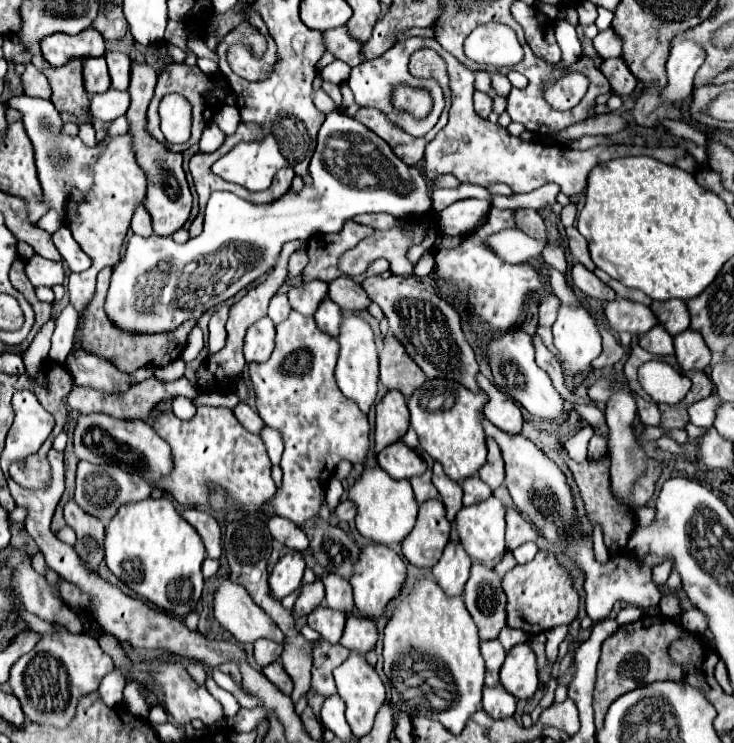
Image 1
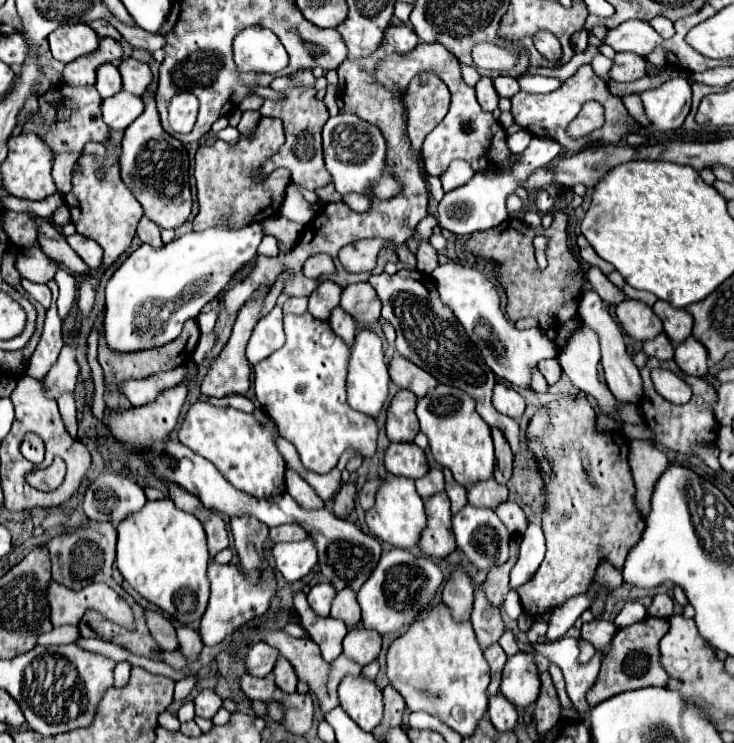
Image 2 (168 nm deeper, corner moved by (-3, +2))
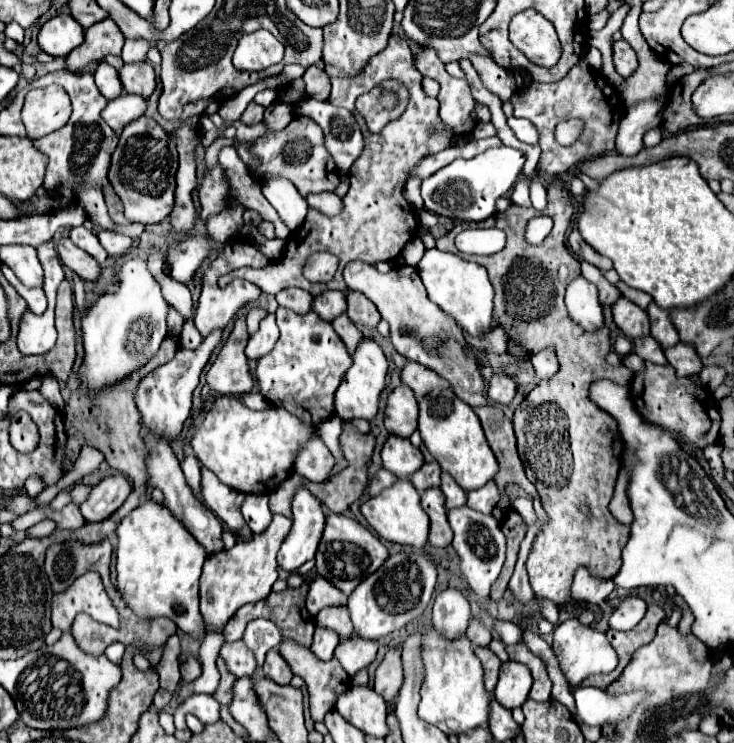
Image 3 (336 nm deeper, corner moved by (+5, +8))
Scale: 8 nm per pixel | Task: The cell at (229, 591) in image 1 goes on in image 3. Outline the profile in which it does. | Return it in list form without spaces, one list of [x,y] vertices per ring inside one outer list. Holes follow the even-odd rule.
[[[284,640],[280,642],[280,656],[288,662],[292,672],[300,678],[304,678],[308,696],[310,696],[310,714],[314,722],[322,722],[324,714],[334,708],[336,694],[346,690],[348,674],[342,670],[338,662],[338,674],[336,660],[318,660],[310,648],[300,646],[298,642]]]

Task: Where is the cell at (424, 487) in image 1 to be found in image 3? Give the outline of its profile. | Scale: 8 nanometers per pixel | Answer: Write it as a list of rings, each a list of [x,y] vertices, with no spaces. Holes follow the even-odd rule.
[[[428,462],[424,464],[416,474],[412,474],[410,482],[414,484],[414,488],[422,494],[424,490],[432,488],[432,486],[440,486],[440,466],[438,462]]]

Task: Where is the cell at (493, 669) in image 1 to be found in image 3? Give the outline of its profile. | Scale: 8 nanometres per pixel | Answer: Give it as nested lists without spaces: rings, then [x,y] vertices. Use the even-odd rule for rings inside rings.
[[[474,648],[476,656],[480,658],[482,662],[482,668],[484,668],[484,686],[486,686],[486,692],[492,694],[494,692],[494,686],[498,682],[498,668],[500,668],[500,660],[498,656],[488,648]]]

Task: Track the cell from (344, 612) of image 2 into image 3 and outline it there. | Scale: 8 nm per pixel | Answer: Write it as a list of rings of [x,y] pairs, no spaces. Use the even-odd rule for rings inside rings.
[[[326,606],[324,610],[318,612],[314,620],[320,626],[336,630],[340,638],[348,638],[354,632],[352,622],[350,622],[350,612],[346,606]]]

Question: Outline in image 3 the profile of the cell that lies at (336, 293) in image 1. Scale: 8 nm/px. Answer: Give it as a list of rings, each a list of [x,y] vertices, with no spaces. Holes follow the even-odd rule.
[[[348,290],[346,292],[346,302],[348,302],[346,314],[350,316],[350,320],[354,324],[376,328],[376,324],[380,322],[380,314],[378,314],[376,306],[364,294],[354,292],[354,290]]]

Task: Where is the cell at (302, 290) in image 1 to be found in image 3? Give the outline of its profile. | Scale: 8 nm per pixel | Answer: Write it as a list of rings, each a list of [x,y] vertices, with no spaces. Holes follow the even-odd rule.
[[[324,290],[322,294],[318,294],[312,302],[312,310],[332,322],[332,318],[336,318],[338,314],[342,314],[346,310],[346,302],[344,302],[344,294],[338,292],[338,290]]]

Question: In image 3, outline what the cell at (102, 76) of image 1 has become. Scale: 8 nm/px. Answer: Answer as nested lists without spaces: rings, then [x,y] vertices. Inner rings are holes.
[[[106,62],[98,64],[94,78],[96,78],[96,86],[98,86],[100,94],[106,100],[114,100],[122,94],[122,84],[120,84],[120,78],[118,78],[118,72],[116,72],[114,66],[110,66]]]

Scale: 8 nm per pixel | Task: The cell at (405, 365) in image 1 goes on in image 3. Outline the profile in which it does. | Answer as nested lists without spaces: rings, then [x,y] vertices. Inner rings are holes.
[[[412,360],[406,362],[406,366],[400,372],[400,378],[402,378],[402,382],[406,386],[410,386],[414,390],[416,396],[424,396],[432,388],[438,388],[442,384],[442,378],[436,372],[424,368],[424,366],[420,366],[420,364],[412,362]]]

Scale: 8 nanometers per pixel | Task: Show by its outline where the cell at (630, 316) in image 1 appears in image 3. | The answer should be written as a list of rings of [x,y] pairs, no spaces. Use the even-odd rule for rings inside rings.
[[[620,296],[612,304],[612,314],[616,326],[628,336],[628,338],[640,338],[650,334],[650,324],[648,324],[648,314],[628,298]]]

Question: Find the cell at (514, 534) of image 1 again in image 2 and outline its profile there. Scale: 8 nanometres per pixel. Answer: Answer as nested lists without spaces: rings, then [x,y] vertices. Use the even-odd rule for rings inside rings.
[[[504,502],[496,508],[496,514],[504,522],[504,526],[510,530],[510,534],[524,534],[528,520],[522,512],[522,508],[516,502]]]

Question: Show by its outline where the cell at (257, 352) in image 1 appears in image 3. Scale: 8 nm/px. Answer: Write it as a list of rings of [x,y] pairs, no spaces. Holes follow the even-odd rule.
[[[268,313],[266,318],[260,322],[260,328],[250,336],[248,346],[246,346],[246,356],[248,360],[256,360],[274,346],[278,338],[278,326],[276,326],[275,314]]]

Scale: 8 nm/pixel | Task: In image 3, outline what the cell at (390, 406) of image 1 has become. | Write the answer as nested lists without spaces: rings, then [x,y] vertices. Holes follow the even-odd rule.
[[[402,384],[388,396],[384,426],[390,434],[408,438],[416,430],[416,420],[418,420],[418,404],[414,392]]]

